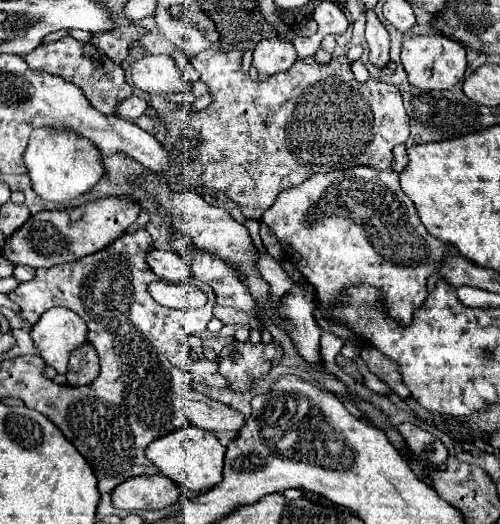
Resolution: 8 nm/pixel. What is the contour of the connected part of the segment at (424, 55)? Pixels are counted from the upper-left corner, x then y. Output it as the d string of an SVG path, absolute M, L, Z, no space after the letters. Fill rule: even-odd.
M443 34L409 36L401 44L401 64L409 76L411 86L421 90L449 90L463 80L467 70L467 56L461 42L455 42Z

